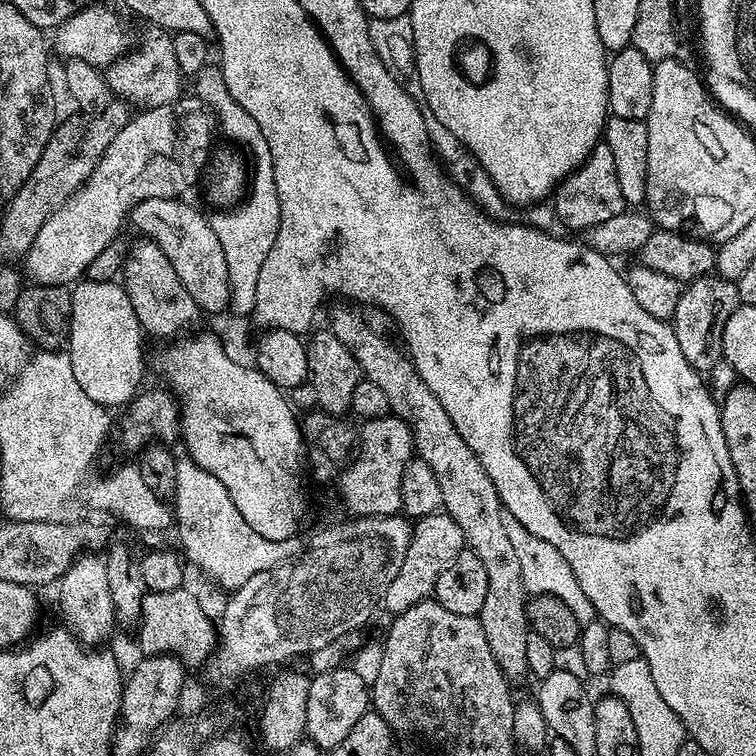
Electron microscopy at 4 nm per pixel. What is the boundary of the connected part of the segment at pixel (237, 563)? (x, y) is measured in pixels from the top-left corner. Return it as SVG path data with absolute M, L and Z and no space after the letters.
M191 462L181 463L177 470L177 482L176 482L176 492L174 495L174 516L178 521L178 528L180 524L181 532L180 536L185 540L186 543L192 544L192 560L196 564L200 564L200 568L208 576L213 576L222 587L228 588L227 590L237 589L244 585L250 578L254 578L254 574L262 574L266 570L275 568L283 563L284 552L288 552L288 544L285 540L282 542L273 542L273 544L264 544L264 538L259 536L254 529L249 526L242 518L242 514L238 514L238 510L234 506L234 502L230 498L230 494L226 490L226 486L222 486L222 482L218 482L218 478L214 478L214 474L210 474L206 470L202 470L198 465Z

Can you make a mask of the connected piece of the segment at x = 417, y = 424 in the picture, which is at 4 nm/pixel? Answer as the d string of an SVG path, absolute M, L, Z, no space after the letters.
M344 302L336 303L340 304L329 310L326 328L350 350L350 354L358 362L363 379L376 383L382 394L386 394L389 413L406 422L406 426L412 431L415 455L424 460L433 470L434 477L438 478L443 511L454 518L454 522L458 522L458 530L462 530L467 551L478 554L482 566L486 566L486 599L482 602L479 618L482 631L486 634L486 643L490 646L490 654L494 654L494 662L498 662L504 675L509 678L525 675L528 672L526 638L530 629L522 566L518 562L518 553L514 551L510 537L506 535L506 513L494 482L490 482L490 474L486 474L474 450L470 450L470 446L462 442L462 434L454 430L450 414L446 414L442 402L434 398L434 390L430 390L430 386L422 382L411 359L397 345L396 349L382 333L375 332L364 321L363 314L355 312L360 310Z

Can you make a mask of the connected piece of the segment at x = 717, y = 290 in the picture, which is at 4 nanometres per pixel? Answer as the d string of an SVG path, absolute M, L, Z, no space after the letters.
M719 274L698 276L683 285L678 306L670 323L678 338L682 358L686 358L686 362L689 362L697 372L709 373L722 359L722 330L730 314L734 314L734 310L740 307L741 303L739 287L731 280L723 280Z

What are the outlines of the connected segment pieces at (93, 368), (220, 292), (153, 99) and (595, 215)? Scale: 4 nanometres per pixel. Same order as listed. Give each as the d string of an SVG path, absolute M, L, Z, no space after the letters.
M87 278L81 279L71 294L70 353L76 375L82 378L86 394L94 402L109 410L127 405L141 387L145 340L130 298L119 283Z
M146 198L134 205L130 213L130 224L140 231L141 237L153 240L166 254L178 282L186 286L186 294L194 298L201 313L225 311L229 307L230 290L227 278L227 262L222 245L211 228L209 217L200 213L184 198Z
M155 26L147 30L149 32L140 40L140 48L133 47L119 60L109 64L106 69L106 79L111 95L129 105L137 104L136 108L140 110L174 103L182 92L180 91L182 77L178 70L178 61L174 58L172 36L163 28Z
M597 142L584 163L560 181L551 197L550 207L561 225L569 224L581 230L598 226L598 222L606 222L614 218L614 214L626 211L622 189L618 186L618 174L614 171L614 154L608 144Z

